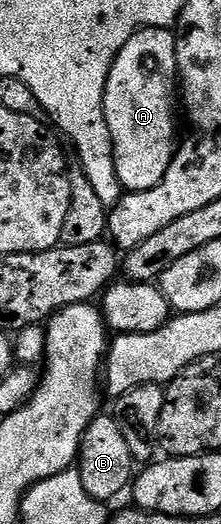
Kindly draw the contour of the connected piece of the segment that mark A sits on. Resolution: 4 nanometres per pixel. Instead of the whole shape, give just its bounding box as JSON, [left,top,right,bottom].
[104,29,180,193]

